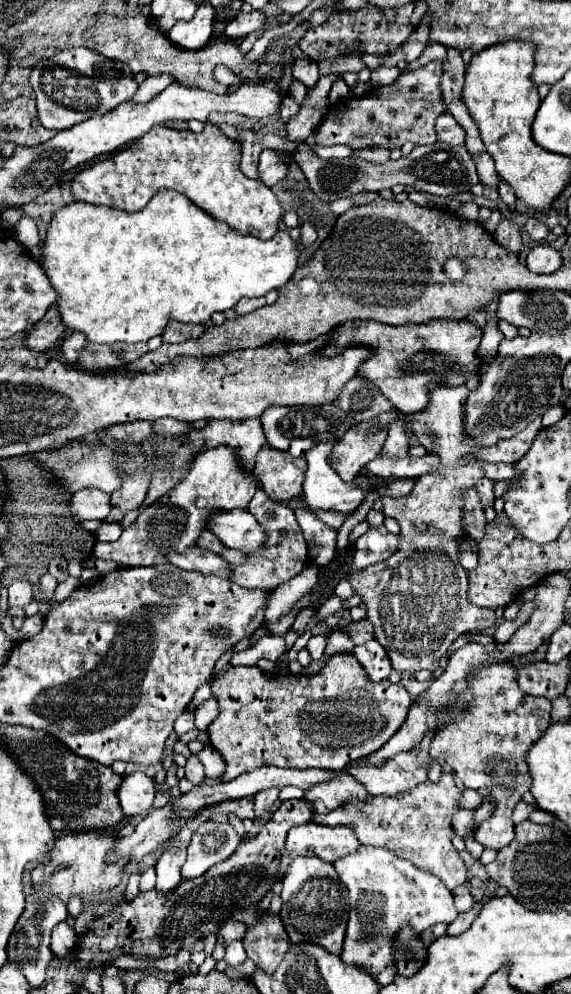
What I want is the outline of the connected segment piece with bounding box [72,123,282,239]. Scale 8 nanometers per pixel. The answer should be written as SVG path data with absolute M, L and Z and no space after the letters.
M204 123L202 133L176 131L158 125L130 143L130 147L92 163L72 181L76 201L118 207L130 213L140 211L162 187L186 195L200 209L226 221L240 233L270 239L280 229L282 207L278 197L272 189L262 185L262 181L250 179L240 171L240 145L226 137L214 123Z

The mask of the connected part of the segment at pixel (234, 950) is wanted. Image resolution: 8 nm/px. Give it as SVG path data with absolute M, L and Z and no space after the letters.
M232 941L232 943L226 947L226 957L224 957L224 959L226 959L228 967L236 967L236 965L244 963L246 951L244 951L242 941Z

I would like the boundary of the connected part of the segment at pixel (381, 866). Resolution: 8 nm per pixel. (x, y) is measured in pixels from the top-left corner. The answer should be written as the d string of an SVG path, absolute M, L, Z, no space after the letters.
M360 845L354 853L338 859L334 867L340 881L346 885L350 897L350 917L348 917L348 929L344 939L344 951L340 957L344 963L360 965L370 975L380 973L386 965L392 963L392 939L404 925L410 925L414 933L422 933L434 923L452 923L458 915L452 901L452 893L446 889L446 885L442 885L438 877L418 869L416 865L410 865L410 861L396 857L388 849Z

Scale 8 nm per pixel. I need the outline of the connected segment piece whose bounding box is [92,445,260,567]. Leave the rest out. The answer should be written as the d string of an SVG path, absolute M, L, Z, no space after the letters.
M218 445L214 449L206 449L194 457L186 477L178 481L174 489L144 507L138 519L130 527L124 527L118 541L96 543L92 555L98 559L112 559L128 567L164 565L166 561L162 561L162 553L170 553L170 549L182 553L186 545L194 545L198 533L206 527L210 513L220 509L246 509L258 485L260 481L256 473L244 469L234 447Z

